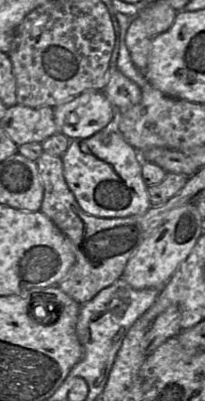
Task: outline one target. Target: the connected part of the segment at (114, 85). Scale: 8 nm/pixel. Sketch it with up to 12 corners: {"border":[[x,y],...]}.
{"border":[[109,67],[104,93],[116,109],[141,100],[141,88]]}

